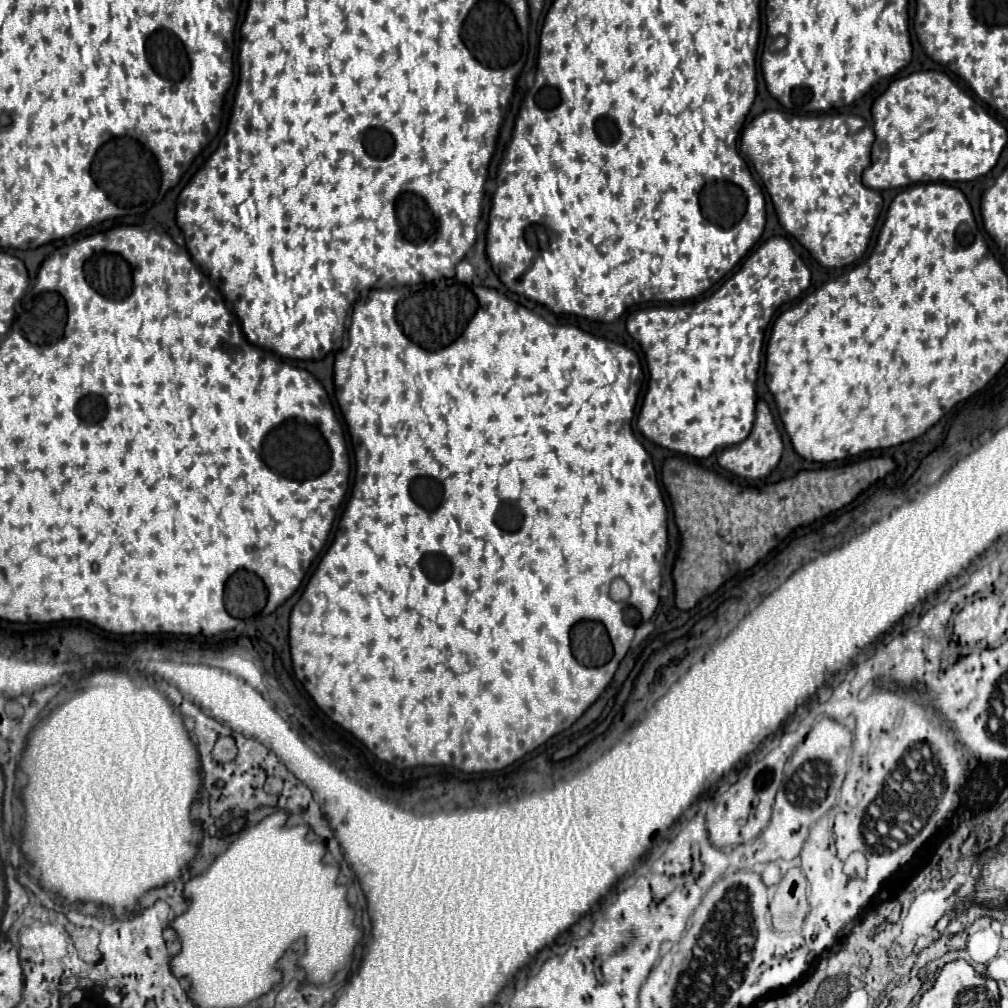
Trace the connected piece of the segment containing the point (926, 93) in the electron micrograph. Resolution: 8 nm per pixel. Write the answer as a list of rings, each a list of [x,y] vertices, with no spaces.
[[[935,70],[893,80],[871,112],[877,140],[863,184],[873,190],[907,188],[931,180],[971,182],[995,168],[1007,144],[1007,130],[947,74]]]

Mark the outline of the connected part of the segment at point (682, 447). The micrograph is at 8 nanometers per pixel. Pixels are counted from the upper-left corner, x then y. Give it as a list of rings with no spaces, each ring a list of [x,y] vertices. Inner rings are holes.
[[[775,236],[771,240],[767,240],[765,244],[761,244],[745,262],[743,266],[739,268],[739,272],[735,272],[717,292],[701,298],[701,300],[695,300],[695,302],[685,302],[685,304],[673,304],[673,306],[655,306],[655,308],[647,308],[647,310],[637,310],[628,317],[626,323],[626,329],[628,333],[641,344],[643,352],[645,352],[645,360],[647,360],[647,368],[649,368],[649,388],[647,388],[647,394],[645,394],[645,400],[643,400],[643,406],[641,406],[641,412],[639,412],[639,418],[637,418],[637,428],[639,432],[649,438],[651,442],[667,448],[667,450],[673,450],[673,452],[681,452],[685,456],[691,456],[691,458],[709,458],[713,452],[721,450],[721,448],[729,448],[731,444],[739,444],[743,442],[751,428],[753,428],[755,420],[755,380],[757,380],[757,370],[759,370],[761,355],[763,352],[763,340],[765,340],[765,330],[773,318],[773,314],[785,304],[785,302],[791,302],[795,300],[799,294],[803,294],[807,288],[809,288],[809,282],[811,282],[811,274],[805,266],[805,262],[793,252],[791,244],[787,238],[781,238],[781,236]]]

